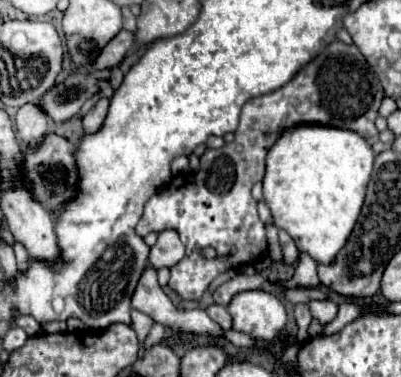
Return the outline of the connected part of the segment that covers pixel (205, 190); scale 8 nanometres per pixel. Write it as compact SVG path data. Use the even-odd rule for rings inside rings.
M333 40L279 90L247 100L245 112L241 110L241 124L235 132L235 140L219 150L205 150L193 182L183 188L169 186L157 192L147 202L137 224L139 236L173 228L185 242L185 258L171 268L169 288L185 300L199 300L217 274L239 264L261 260L267 250L267 238L251 188L255 182L263 180L265 156L283 130L297 124L329 124L331 128L349 128L363 138L373 138L379 134L375 118L381 100L383 88L377 74L355 44L345 44L341 40ZM205 246L213 246L219 258L205 260L201 256L201 248Z

